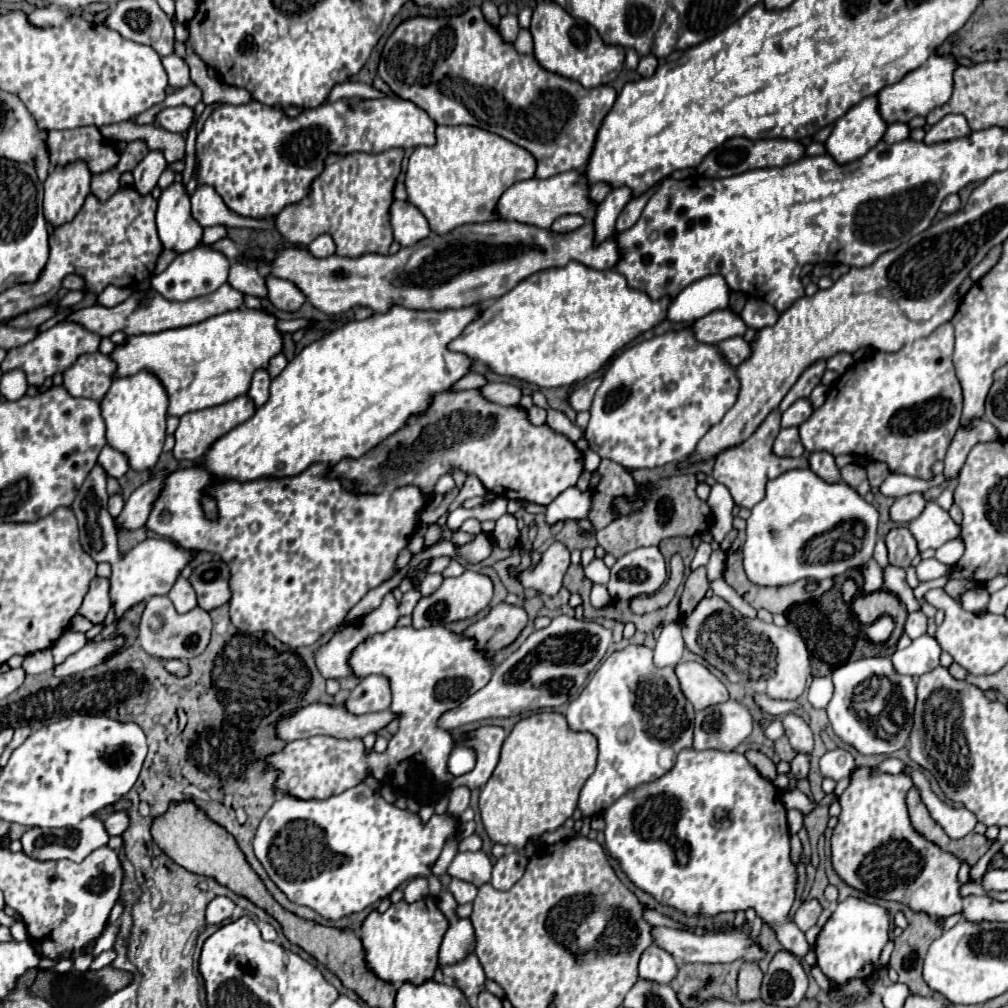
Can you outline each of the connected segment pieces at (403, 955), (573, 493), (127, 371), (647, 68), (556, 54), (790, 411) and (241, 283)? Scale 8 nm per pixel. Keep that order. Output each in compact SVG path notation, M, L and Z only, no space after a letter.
M427 896L413 904L399 900L391 904L385 912L373 910L361 924L361 942L365 950L365 962L371 972L375 972L385 982L411 982L421 984L433 978L439 968L439 946L443 934L447 932L447 918L437 908L437 898Z
M577 486L567 488L565 492L561 492L561 496L557 496L557 500L553 500L547 506L547 514L545 520L549 524L555 524L559 520L581 520L587 518L591 508L591 494L589 492L579 492Z
M245 308L211 316L209 320L203 320L201 324L191 324L189 328L169 328L165 332L155 332L155 334L127 336L125 342L115 344L113 352L109 354L109 358L117 364L113 378L131 376L137 374L139 370L157 376L169 396L169 408L167 408L169 416L183 416L193 410L219 406L223 402L237 398L239 394L247 394L253 372L257 368L267 368L269 360L281 352L283 340L281 332L275 328L275 322L277 322L275 316L267 312Z
M643 56L643 58L639 60L637 72L639 72L641 76L653 76L655 68L657 68L657 58L655 58L655 56Z
M539 2L531 28L533 36L533 54L535 60L549 72L557 72L559 76L567 76L585 88L595 88L601 84L609 84L615 80L625 62L625 50L621 52L619 46L605 46L593 26L583 20L569 16L559 4L553 2Z
M801 398L797 402L793 402L783 414L781 414L781 426L783 428L789 428L789 426L799 426L803 424L809 416L811 416L813 408L811 408L811 402Z
M235 262L229 270L229 280L227 280L235 290L241 294L251 294L257 298L267 298L267 288L265 288L265 278L257 272L255 266Z

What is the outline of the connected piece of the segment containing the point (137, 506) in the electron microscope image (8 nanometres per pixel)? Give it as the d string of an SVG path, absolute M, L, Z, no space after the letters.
M167 470L159 472L155 478L151 478L147 484L143 484L129 496L121 514L115 518L115 526L119 530L137 530L137 528L145 526L149 512L151 512L151 504L157 500L157 496L163 488L163 478L167 474L169 474Z

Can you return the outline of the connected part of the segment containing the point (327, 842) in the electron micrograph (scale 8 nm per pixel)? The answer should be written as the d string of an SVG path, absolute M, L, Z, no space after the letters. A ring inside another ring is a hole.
M361 782L361 784L357 784L357 786L353 786L353 788L345 790L345 792L341 792L341 794L337 794L337 796L325 798L325 800L297 800L297 796L285 796L285 794L277 796L277 800L275 800L273 806L267 810L267 814L263 816L263 820L261 820L259 828L257 828L253 846L255 846L255 856L259 858L259 862L263 864L263 868L267 870L269 878L277 884L277 888L279 888L281 892L287 894L287 898L289 898L291 902L309 906L309 908L313 908L315 912L319 912L319 914L321 914L323 918L327 918L327 920L339 920L339 918L343 918L343 916L347 916L347 914L351 914L351 912L359 912L359 910L375 904L377 900L389 896L395 888L399 888L401 884L405 884L405 882L409 882L409 880L413 880L413 878L417 878L417 876L423 876L423 878L429 878L429 880L431 880L431 878L435 876L435 874L431 872L433 862L439 858L445 842L447 842L449 838L457 836L457 832L459 832L459 820L457 820L455 816L451 816L451 814L447 814L447 812L445 812L445 814L437 814L437 812L435 812L435 814L429 818L429 822L421 822L419 814L415 814L415 812L411 812L411 810L401 810L401 808L385 802L385 800L381 798L381 794L377 794L377 792L371 790L367 784ZM335 856L337 856L337 858L339 858L339 856L343 858L341 864L335 862Z

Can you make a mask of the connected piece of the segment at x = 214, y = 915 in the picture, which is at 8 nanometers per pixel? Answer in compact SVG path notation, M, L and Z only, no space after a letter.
M217 896L207 904L207 922L221 924L223 920L231 918L233 910L235 910L235 904L227 896Z

